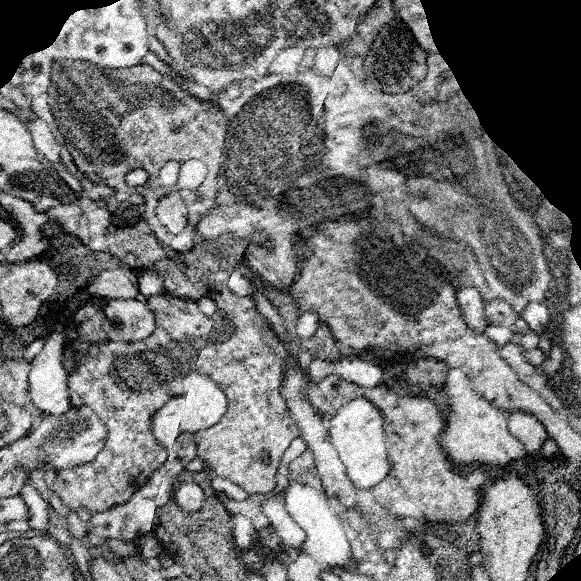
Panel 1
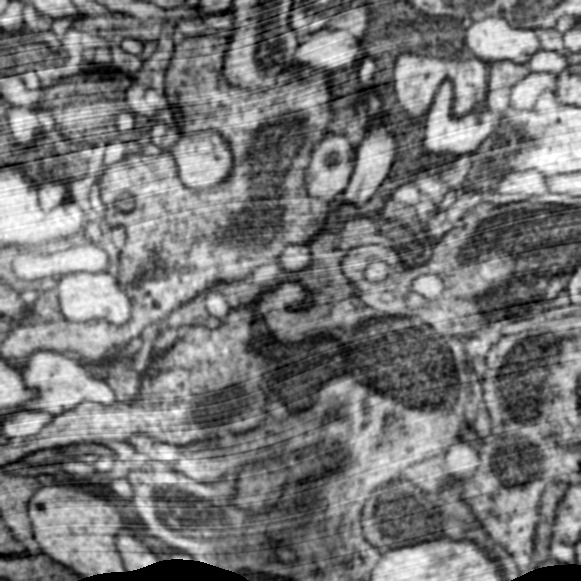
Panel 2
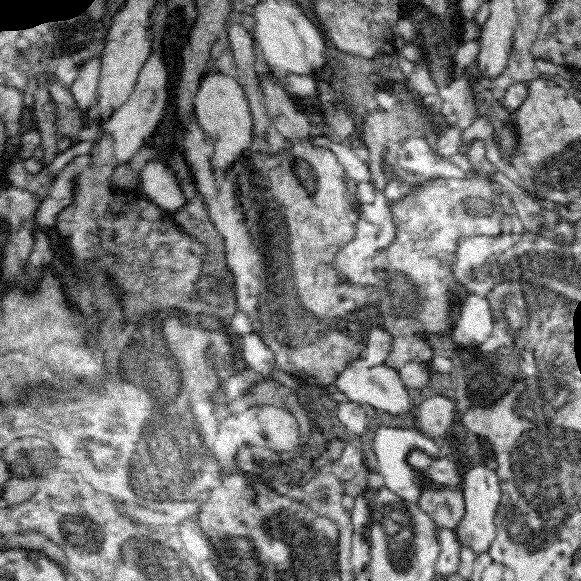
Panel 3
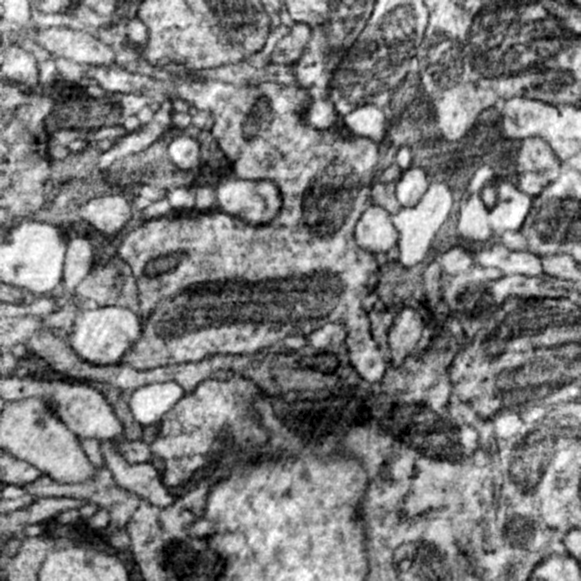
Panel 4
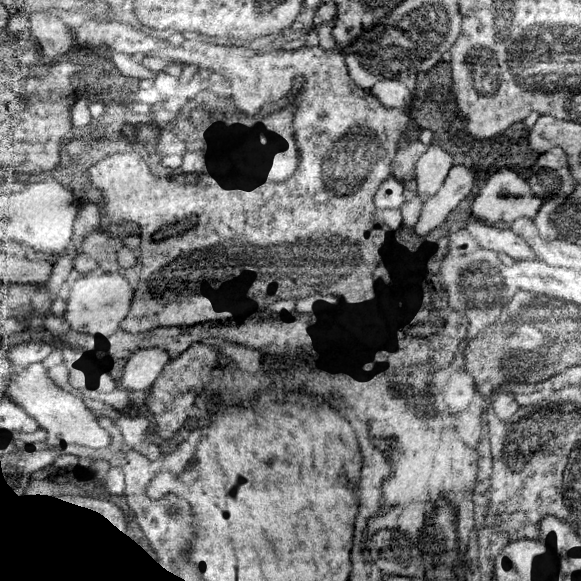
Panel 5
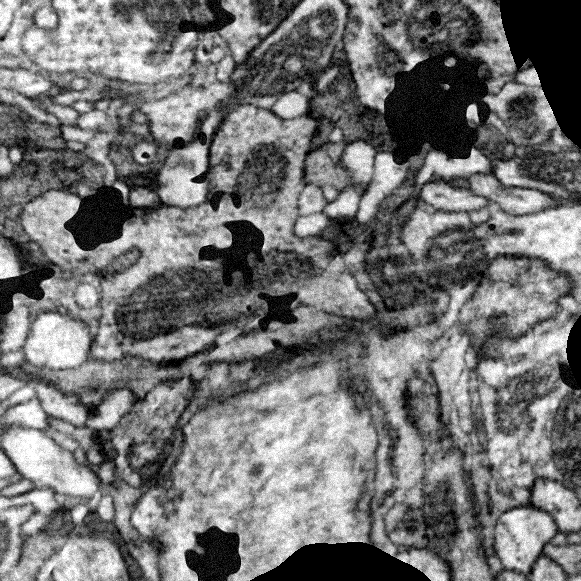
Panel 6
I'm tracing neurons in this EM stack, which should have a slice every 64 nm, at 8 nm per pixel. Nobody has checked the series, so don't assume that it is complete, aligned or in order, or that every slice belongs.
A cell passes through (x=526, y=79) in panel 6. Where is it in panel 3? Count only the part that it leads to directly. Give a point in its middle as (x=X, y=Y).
(x=492, y=575)

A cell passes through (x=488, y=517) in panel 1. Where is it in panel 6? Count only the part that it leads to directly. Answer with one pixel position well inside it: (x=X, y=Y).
(x=35, y=455)

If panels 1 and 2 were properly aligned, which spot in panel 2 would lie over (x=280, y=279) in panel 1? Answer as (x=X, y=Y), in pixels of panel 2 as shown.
(x=266, y=305)

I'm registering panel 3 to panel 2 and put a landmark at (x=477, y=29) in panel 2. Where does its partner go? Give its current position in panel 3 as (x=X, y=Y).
(x=488, y=476)

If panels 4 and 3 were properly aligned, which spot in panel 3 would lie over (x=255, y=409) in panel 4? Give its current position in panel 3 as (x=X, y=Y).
(x=155, y=291)

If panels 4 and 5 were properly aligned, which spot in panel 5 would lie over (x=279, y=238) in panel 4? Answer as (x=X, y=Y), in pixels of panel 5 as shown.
(x=294, y=204)

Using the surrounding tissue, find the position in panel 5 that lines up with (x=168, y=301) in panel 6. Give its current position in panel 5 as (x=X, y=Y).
(x=214, y=267)

